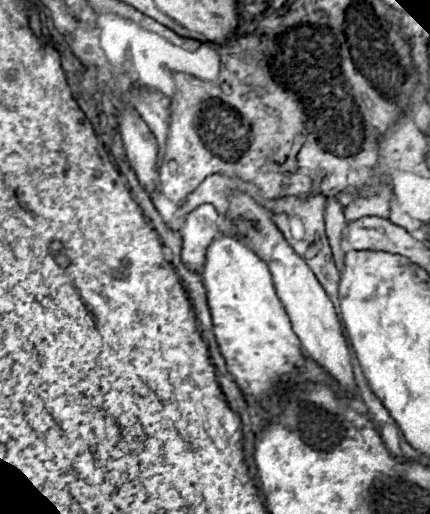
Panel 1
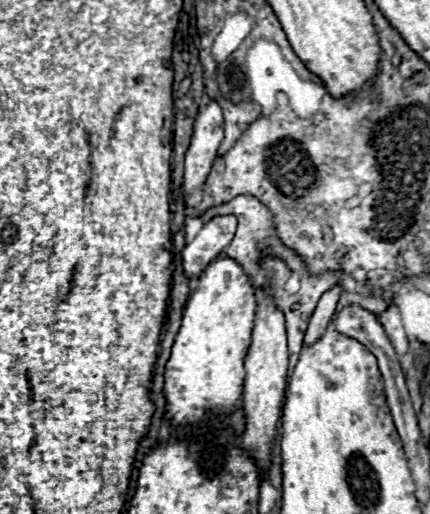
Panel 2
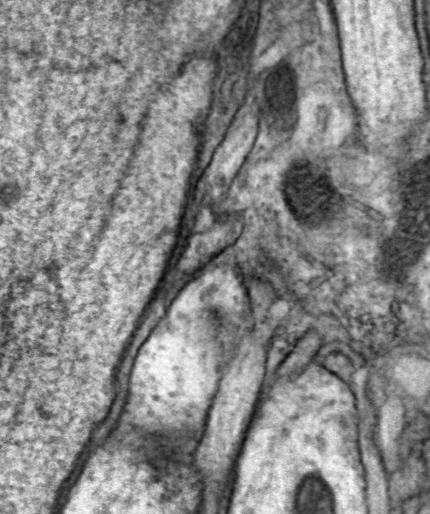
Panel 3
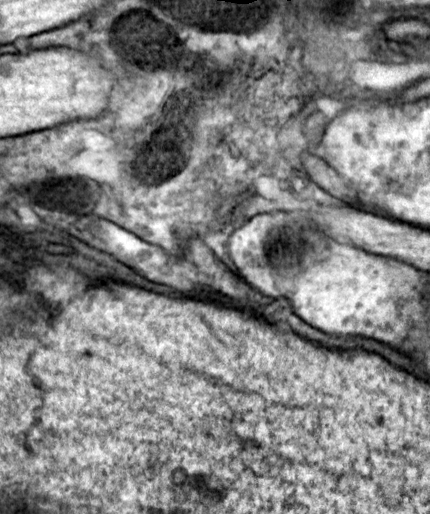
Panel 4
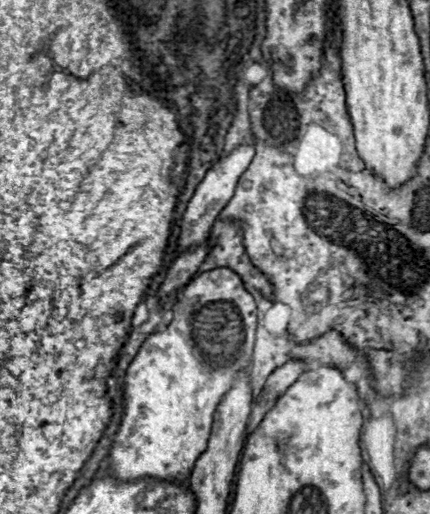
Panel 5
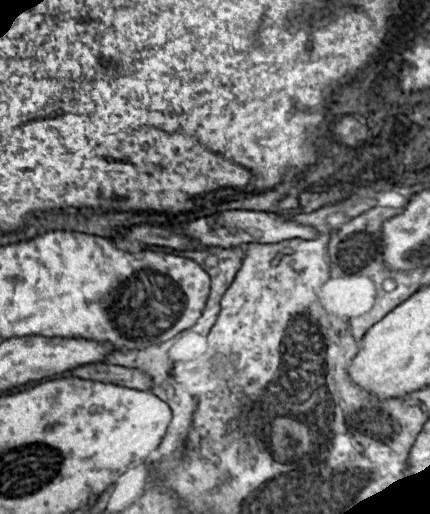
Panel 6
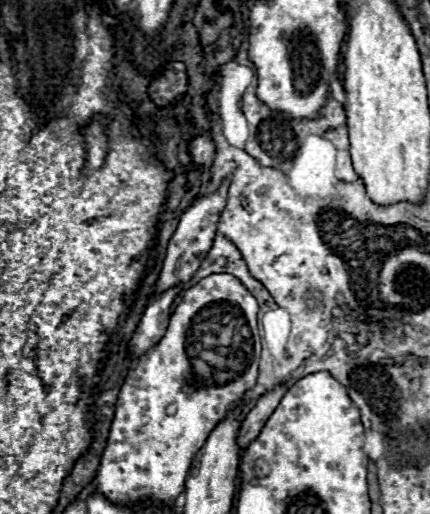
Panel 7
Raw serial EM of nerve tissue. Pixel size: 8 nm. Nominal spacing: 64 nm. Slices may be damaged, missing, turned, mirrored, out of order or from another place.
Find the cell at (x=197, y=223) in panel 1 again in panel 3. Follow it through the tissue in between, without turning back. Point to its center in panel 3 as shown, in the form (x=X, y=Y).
(x=199, y=250)

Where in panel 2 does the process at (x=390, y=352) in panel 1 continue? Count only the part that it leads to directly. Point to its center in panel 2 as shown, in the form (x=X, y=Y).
(x=342, y=456)

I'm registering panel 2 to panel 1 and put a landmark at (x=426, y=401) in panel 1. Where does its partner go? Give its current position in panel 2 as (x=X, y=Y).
(x=317, y=488)

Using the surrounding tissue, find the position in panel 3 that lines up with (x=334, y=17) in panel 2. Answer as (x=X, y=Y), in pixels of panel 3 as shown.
(x=389, y=55)

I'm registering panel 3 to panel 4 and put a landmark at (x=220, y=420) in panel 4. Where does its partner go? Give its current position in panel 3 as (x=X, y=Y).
(x=49, y=257)

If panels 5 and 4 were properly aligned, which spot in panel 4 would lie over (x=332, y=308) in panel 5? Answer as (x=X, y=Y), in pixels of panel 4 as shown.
(x=265, y=135)

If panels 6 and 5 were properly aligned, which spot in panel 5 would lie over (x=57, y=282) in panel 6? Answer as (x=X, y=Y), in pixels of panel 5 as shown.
(x=165, y=410)

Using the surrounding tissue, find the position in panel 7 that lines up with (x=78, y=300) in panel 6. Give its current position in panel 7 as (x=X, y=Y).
(x=185, y=399)

